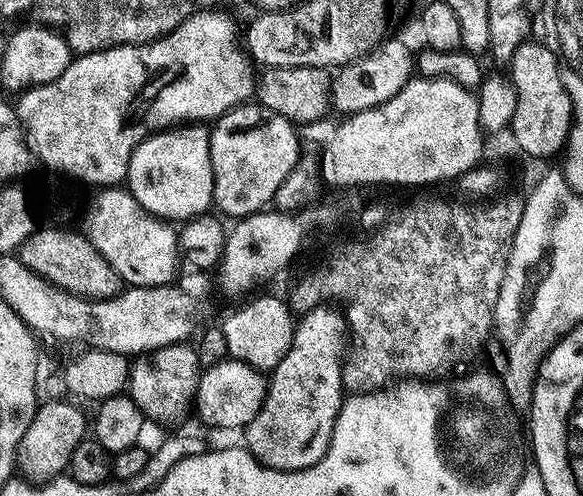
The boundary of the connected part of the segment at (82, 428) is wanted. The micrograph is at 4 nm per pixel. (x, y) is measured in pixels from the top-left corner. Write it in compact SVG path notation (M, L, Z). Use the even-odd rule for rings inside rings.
M74 401L47 402L38 407L29 424L25 428L25 436L19 445L18 465L22 473L31 480L58 478L67 470L69 460L73 456L73 448L81 444L89 434L89 418L83 415L82 405Z

